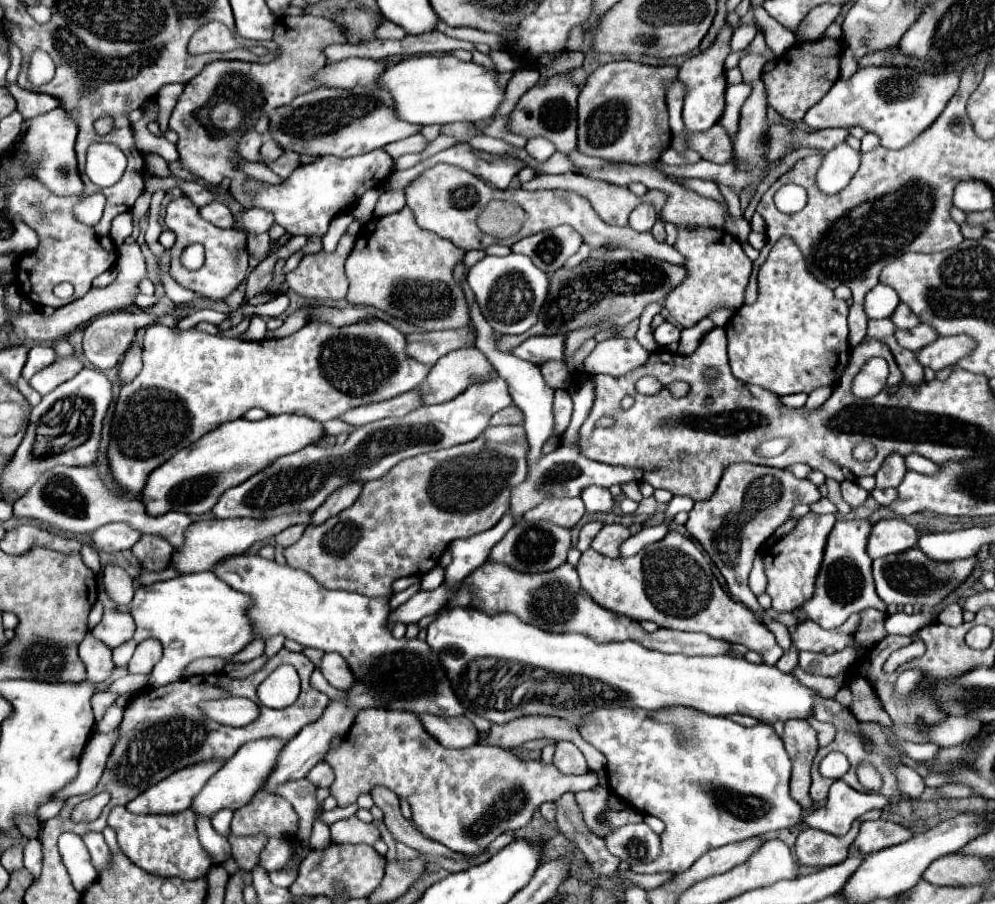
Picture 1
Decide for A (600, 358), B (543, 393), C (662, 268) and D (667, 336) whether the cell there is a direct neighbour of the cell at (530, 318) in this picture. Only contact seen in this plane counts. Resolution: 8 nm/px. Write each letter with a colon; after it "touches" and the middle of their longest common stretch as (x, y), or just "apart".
A: apart
B: touches (483, 317)
C: touches (537, 315)
D: apart

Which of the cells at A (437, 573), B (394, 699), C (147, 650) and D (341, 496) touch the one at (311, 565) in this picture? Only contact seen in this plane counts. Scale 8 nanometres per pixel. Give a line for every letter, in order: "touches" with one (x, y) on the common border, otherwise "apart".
A: touches (430, 570)
B: touches (334, 589)
C: apart
D: touches (339, 512)

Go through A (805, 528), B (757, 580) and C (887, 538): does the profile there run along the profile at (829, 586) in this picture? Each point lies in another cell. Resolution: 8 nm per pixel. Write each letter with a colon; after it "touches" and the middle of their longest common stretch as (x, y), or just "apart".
A: touches (820, 564)
B: apart
C: touches (866, 544)

